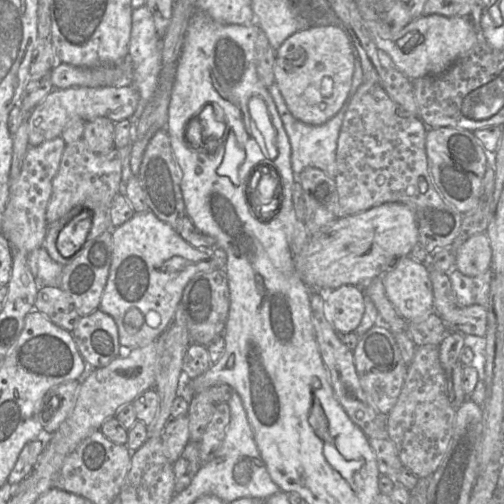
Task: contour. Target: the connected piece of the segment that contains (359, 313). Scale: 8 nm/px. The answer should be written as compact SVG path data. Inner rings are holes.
M342 285L327 293L324 311L336 332L354 332L365 312L365 293L360 286Z

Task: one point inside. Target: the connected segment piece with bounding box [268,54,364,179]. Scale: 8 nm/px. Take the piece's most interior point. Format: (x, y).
(311, 146)

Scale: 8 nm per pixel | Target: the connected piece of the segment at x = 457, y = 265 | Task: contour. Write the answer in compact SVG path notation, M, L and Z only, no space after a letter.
M486 233L471 236L454 250L454 269L476 277L491 269L492 249Z

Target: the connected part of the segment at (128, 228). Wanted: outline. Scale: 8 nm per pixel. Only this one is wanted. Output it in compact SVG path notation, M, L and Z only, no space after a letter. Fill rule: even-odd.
M148 210L135 213L131 219L112 229L113 253L112 263L105 289L103 291L99 310L110 315L118 327L118 339L121 346L135 349L144 347L155 341L166 329L176 308L181 302L184 288L198 273L217 270L213 249L195 248L186 242L176 230L159 220ZM132 308L137 308L144 316L144 322L136 333L126 330L124 316Z

